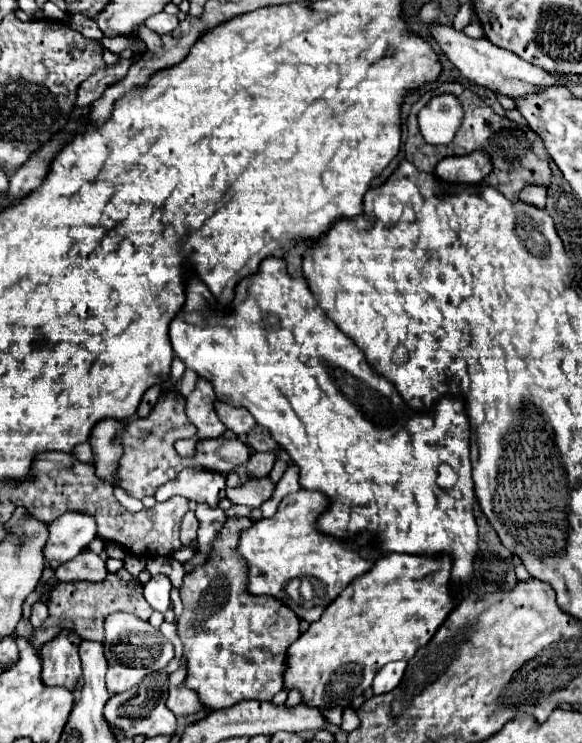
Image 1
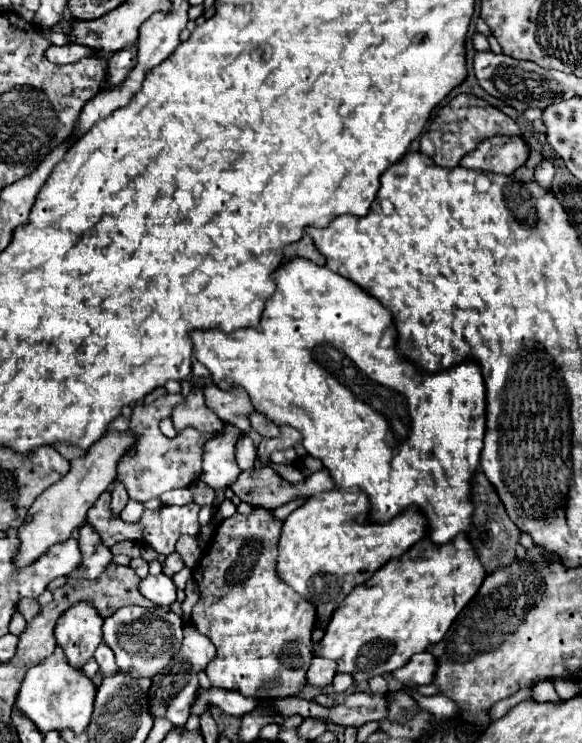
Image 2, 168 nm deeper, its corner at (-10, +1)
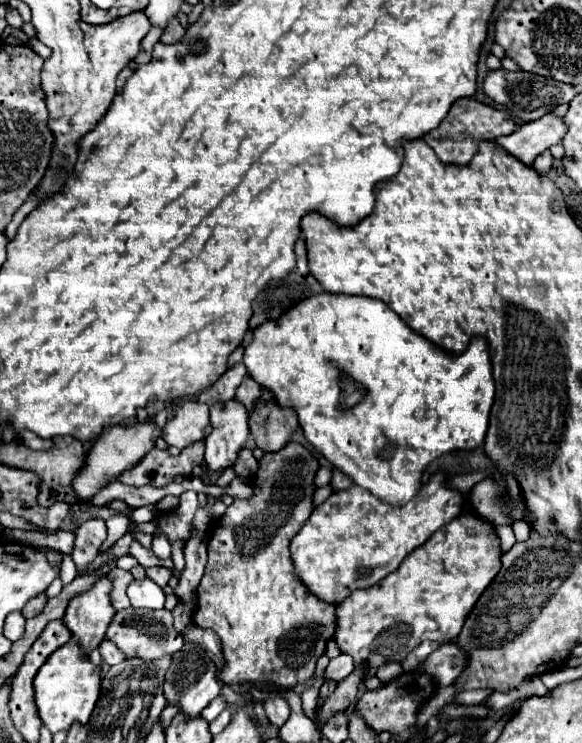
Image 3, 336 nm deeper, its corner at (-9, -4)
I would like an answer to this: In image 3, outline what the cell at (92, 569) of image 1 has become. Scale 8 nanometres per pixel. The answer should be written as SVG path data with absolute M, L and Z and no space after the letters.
M89 519L75 533L75 547L71 559L77 565L77 573L83 573L99 555L103 541L107 539L107 527L103 519Z

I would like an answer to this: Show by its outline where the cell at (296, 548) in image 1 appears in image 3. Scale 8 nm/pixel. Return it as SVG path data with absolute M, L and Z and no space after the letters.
M435 473L431 481L423 485L421 491L405 507L389 507L389 503L377 499L371 491L365 491L357 485L351 485L343 491L335 491L325 503L313 509L311 517L305 521L299 533L293 535L289 543L295 575L317 599L329 605L337 605L345 601L355 589L371 587L379 583L383 577L387 577L391 571L395 571L413 549L423 545L437 529L441 529L453 517L457 517L461 513L461 505L463 497L457 491L445 487L443 473Z

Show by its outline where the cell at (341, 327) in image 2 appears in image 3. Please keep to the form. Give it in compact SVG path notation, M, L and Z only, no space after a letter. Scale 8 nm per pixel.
M317 293L307 299L301 299L293 307L289 307L279 319L269 319L261 327L253 331L253 339L249 345L243 345L243 363L247 367L247 373L251 379L255 379L263 389L271 391L275 395L275 401L279 407L289 407L297 413L299 425L303 429L305 439L341 473L345 473L355 485L369 489L379 499L385 499L387 503L401 507L417 491L421 489L421 475L423 471L441 455L453 453L453 451L473 451L481 447L487 433L489 423L489 409L493 405L495 395L495 383L491 377L491 363L489 363L489 347L483 339L475 339L461 355L445 355L445 351L437 351L433 343L421 339L415 331L409 331L409 327L399 319L399 315L389 309L385 303L373 299L373 297L357 297L357 295L335 295L335 293Z

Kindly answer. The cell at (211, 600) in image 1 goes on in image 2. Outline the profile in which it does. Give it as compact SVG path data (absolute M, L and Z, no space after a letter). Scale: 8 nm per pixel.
M258 506L248 516L236 512L220 522L212 544L192 568L192 578L200 590L192 622L200 634L212 640L218 652L206 674L212 686L226 686L224 690L236 690L258 700L298 694L306 686L306 670L314 658L314 604L290 590L274 570L280 528L282 520L272 510Z

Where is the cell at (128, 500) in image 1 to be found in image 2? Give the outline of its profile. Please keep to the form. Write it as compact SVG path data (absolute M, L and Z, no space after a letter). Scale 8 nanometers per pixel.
M130 500L130 502L128 502L128 506L122 510L120 518L122 518L124 522L128 522L128 524L134 524L134 522L138 522L138 520L140 520L142 512L144 512L144 506L142 506L140 502Z

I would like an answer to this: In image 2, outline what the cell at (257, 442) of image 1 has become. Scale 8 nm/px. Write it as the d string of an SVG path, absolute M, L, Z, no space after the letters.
M254 410L252 414L250 414L250 426L252 426L252 430L256 430L258 434L262 434L262 436L268 436L268 438L274 438L274 436L278 436L278 426L274 426L262 412L258 412L258 410Z

